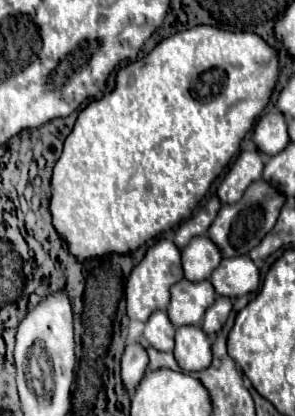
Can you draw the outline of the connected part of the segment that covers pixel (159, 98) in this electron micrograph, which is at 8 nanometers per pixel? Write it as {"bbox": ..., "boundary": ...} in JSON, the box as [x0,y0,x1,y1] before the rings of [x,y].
{"bbox":[49,25,279,261],"boundary":[[[197,25],[187,31],[175,33],[173,37],[163,39],[149,55],[121,67],[117,71],[115,87],[111,89],[111,93],[103,93],[103,95],[91,99],[91,103],[79,113],[79,117],[73,125],[73,131],[65,139],[61,159],[57,161],[57,165],[53,169],[53,179],[51,179],[53,197],[51,197],[49,209],[53,215],[53,225],[59,231],[59,235],[65,239],[65,243],[69,245],[71,253],[75,253],[75,257],[83,257],[83,261],[87,257],[97,257],[97,255],[105,255],[105,253],[127,253],[127,251],[137,249],[145,241],[153,239],[155,235],[171,229],[177,221],[187,219],[191,215],[191,211],[195,209],[195,205],[209,191],[211,183],[225,171],[229,161],[239,151],[239,143],[243,141],[245,133],[253,127],[255,119],[267,107],[271,93],[277,85],[277,79],[279,79],[277,65],[279,65],[279,53],[271,45],[267,45],[267,41],[261,35],[249,33],[249,31],[233,33],[233,31],[211,27],[211,25]]]}

